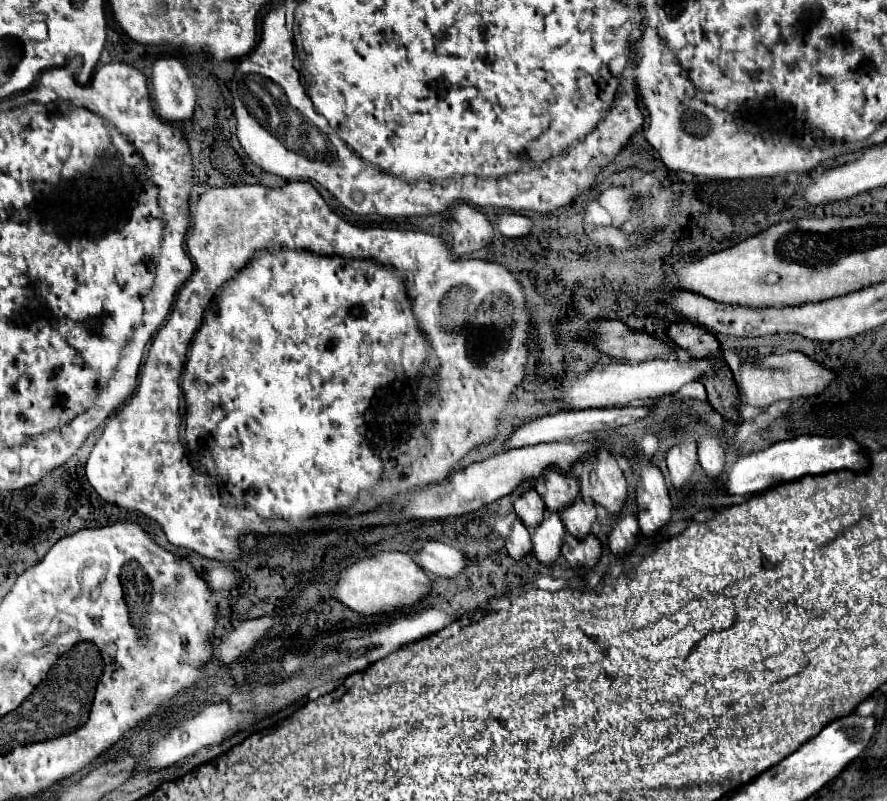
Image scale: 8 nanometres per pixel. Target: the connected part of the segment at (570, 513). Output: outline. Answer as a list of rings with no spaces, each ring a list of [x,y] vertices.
[[[577,498],[575,502],[561,510],[561,522],[573,536],[585,538],[595,522],[595,504],[591,500]]]

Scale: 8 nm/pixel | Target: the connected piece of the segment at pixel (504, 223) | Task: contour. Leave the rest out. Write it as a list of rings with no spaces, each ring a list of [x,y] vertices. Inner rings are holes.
[[[505,212],[497,218],[495,222],[495,230],[507,238],[519,238],[519,236],[525,236],[529,234],[531,230],[531,220],[527,216],[521,216],[521,214],[515,214],[515,212]]]

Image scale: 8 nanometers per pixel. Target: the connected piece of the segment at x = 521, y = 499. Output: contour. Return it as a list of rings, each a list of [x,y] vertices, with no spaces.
[[[527,486],[527,490],[521,496],[517,496],[517,500],[515,500],[515,512],[519,514],[519,518],[523,520],[523,524],[527,528],[535,528],[537,522],[541,522],[541,518],[545,514],[543,498],[537,494],[535,488]]]

